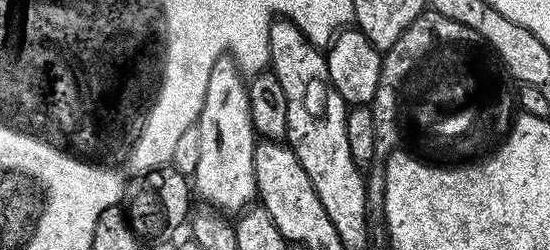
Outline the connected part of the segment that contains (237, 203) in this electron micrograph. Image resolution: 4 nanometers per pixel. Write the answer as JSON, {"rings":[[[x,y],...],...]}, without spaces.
{"rings":[[[223,56],[212,64],[204,104],[196,123],[200,132],[200,161],[192,176],[192,186],[197,197],[199,194],[207,207],[218,212],[241,212],[255,201],[258,193],[254,171],[256,135],[246,87],[233,58]]]}

